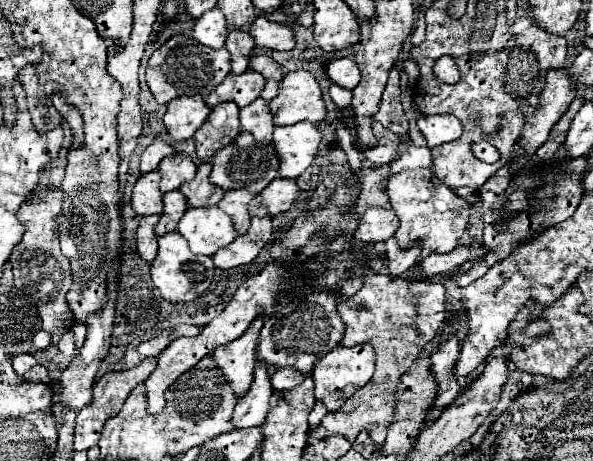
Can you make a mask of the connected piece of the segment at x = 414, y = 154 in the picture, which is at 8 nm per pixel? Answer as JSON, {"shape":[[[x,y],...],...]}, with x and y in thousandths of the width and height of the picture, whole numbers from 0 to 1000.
{"shape":[[[691,312],[681,330],[675,330],[675,343],[668,343],[661,356],[658,356],[658,373],[675,373],[675,369],[685,369],[685,364],[728,364],[728,336],[725,321],[708,321],[708,317],[698,317]]]}

